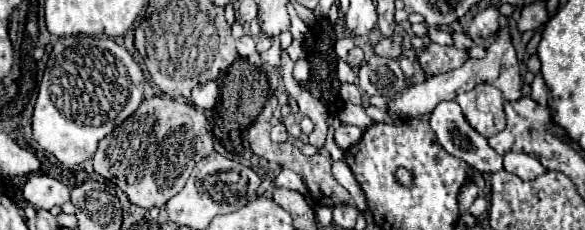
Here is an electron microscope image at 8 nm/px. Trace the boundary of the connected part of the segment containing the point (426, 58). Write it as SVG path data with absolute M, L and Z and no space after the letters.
M451 33L451 37L453 45L449 47L429 43L427 47L421 49L417 61L429 77L457 69L469 59L469 49L475 47L475 41L467 33Z

